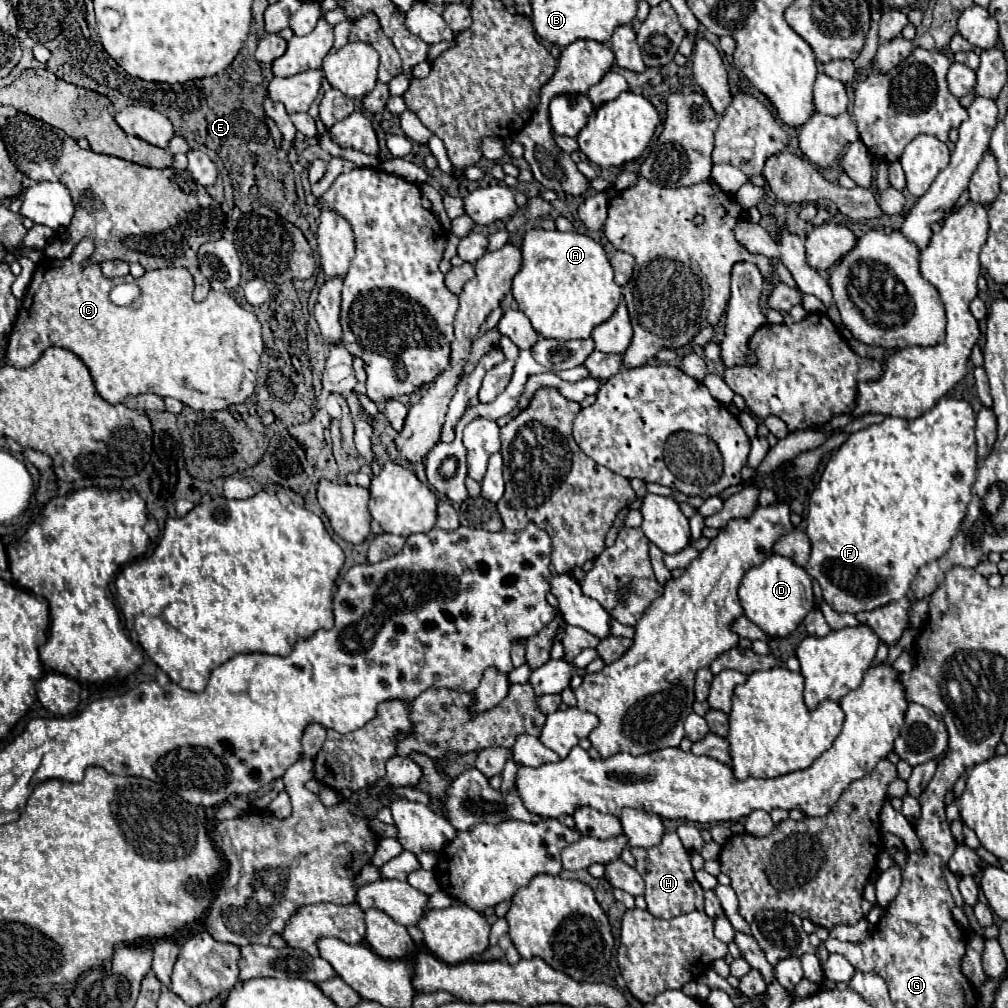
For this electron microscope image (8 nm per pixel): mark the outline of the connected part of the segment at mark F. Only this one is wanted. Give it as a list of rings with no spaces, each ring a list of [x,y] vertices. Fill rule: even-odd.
[[[941,399],[915,421],[885,417],[881,425],[851,433],[827,461],[821,481],[811,493],[807,513],[811,557],[805,571],[821,585],[827,605],[835,613],[857,615],[905,597],[919,567],[939,559],[957,535],[971,501],[975,469],[975,415],[967,401]]]

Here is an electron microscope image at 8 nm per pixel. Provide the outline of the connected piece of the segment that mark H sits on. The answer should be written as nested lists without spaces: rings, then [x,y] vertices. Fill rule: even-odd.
[[[675,831],[665,833],[661,843],[651,849],[635,847],[630,851],[636,860],[635,869],[645,881],[645,901],[651,915],[659,919],[673,919],[681,913],[703,909],[703,889],[693,875],[689,851],[683,847]]]

